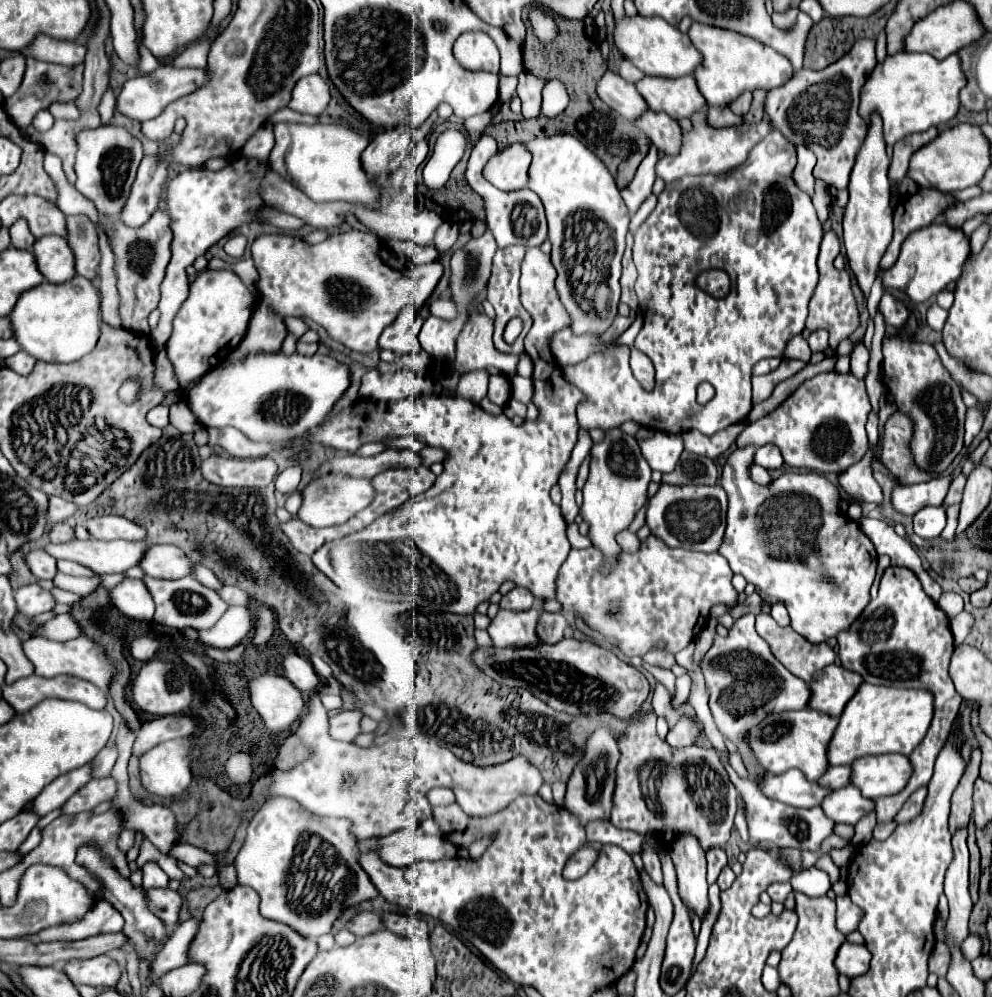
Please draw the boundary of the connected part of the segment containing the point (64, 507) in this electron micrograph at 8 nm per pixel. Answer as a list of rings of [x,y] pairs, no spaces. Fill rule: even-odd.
[[[49,497],[49,521],[65,521],[77,511],[75,503],[69,503],[61,497]]]

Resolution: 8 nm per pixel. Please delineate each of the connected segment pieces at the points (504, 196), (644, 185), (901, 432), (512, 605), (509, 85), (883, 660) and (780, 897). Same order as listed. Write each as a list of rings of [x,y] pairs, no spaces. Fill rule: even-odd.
[[[483,135],[479,139],[479,143],[473,147],[469,163],[467,163],[467,171],[465,171],[465,179],[469,183],[469,187],[483,199],[485,205],[485,219],[489,225],[489,231],[493,233],[495,241],[499,247],[509,247],[509,245],[525,245],[525,247],[539,247],[545,239],[547,239],[547,221],[545,221],[545,211],[543,211],[543,203],[537,197],[537,193],[533,193],[531,189],[519,189],[519,191],[499,191],[495,189],[485,177],[483,177],[483,169],[491,155],[497,153],[497,142],[491,135]]]
[[[651,145],[647,157],[643,159],[643,163],[637,169],[635,179],[627,185],[627,189],[621,191],[621,197],[623,197],[631,215],[651,195],[651,187],[653,187],[653,181],[655,181],[655,163],[657,163],[657,147]]]
[[[893,413],[885,423],[885,435],[881,445],[881,463],[895,475],[903,485],[929,481],[933,475],[923,473],[913,465],[911,453],[907,449],[913,435],[913,423],[903,413]]]
[[[515,587],[507,595],[501,597],[499,607],[509,609],[509,611],[525,611],[525,609],[531,609],[533,603],[535,603],[535,597],[527,589]]]
[[[501,76],[499,81],[499,99],[501,101],[509,101],[511,97],[516,95],[517,85],[517,76]]]
[[[889,567],[879,583],[879,595],[873,599],[859,619],[851,625],[849,631],[837,635],[839,641],[839,659],[841,665],[849,671],[855,671],[863,677],[863,681],[871,685],[885,687],[905,687],[905,689],[925,689],[933,693],[933,721],[929,733],[917,745],[917,749],[909,755],[913,761],[913,777],[909,777],[905,789],[895,793],[893,797],[879,797],[875,801],[877,821],[887,823],[893,821],[897,811],[903,807],[907,797],[929,783],[933,775],[933,763],[937,753],[943,749],[949,729],[953,725],[955,715],[961,707],[961,695],[955,691],[953,681],[949,677],[949,661],[955,651],[953,635],[949,631],[949,617],[937,607],[937,603],[921,591],[921,583],[915,573],[901,567]]]
[[[773,883],[773,885],[767,887],[767,893],[769,893],[771,901],[779,901],[779,903],[785,901],[785,897],[787,897],[789,891],[791,891],[789,883]]]

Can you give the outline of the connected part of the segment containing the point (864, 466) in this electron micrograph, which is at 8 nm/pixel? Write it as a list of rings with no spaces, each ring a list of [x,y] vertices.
[[[869,439],[869,451],[865,453],[865,457],[845,469],[845,473],[839,475],[839,487],[855,501],[873,501],[873,503],[881,503],[883,495],[881,495],[881,487],[879,483],[873,479],[873,469],[871,469],[871,459],[873,459],[873,439]]]

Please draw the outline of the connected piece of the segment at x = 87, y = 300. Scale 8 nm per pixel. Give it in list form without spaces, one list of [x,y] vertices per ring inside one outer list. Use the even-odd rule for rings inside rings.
[[[73,277],[61,285],[43,281],[27,293],[21,293],[21,299],[17,299],[11,311],[13,337],[21,345],[21,351],[39,361],[71,363],[95,349],[101,333],[99,313],[101,297],[93,281],[85,277]]]

